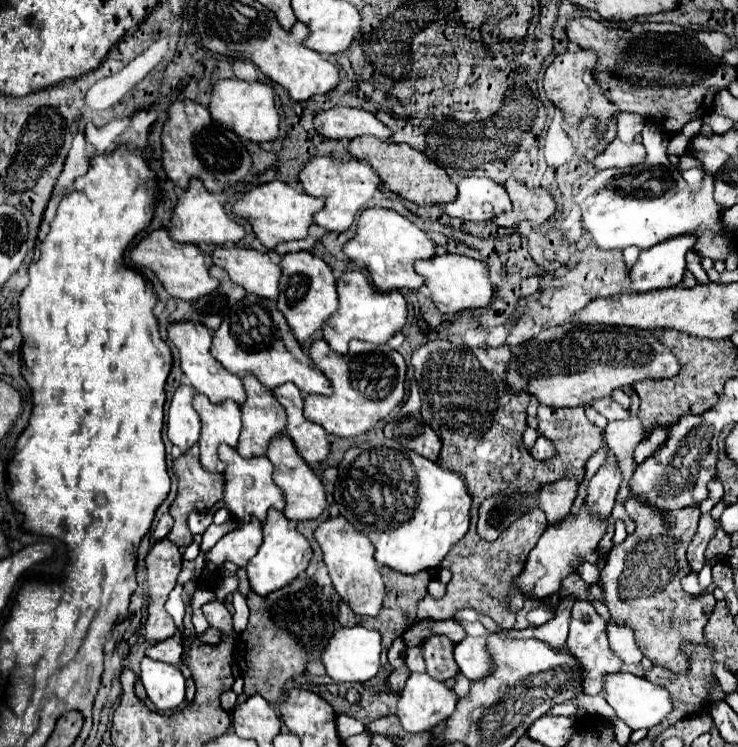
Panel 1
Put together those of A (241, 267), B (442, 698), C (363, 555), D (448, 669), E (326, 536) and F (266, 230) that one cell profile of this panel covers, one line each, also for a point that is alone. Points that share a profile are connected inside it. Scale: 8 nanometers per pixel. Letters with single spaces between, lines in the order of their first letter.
A
B
C E
D
F

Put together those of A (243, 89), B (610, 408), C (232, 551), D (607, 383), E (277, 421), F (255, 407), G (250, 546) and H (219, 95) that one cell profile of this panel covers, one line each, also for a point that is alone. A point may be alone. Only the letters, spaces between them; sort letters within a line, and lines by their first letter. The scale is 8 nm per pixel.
A H
B
C G
D
E F

